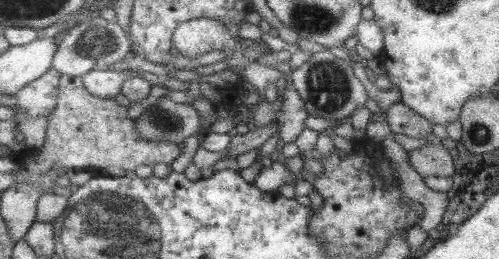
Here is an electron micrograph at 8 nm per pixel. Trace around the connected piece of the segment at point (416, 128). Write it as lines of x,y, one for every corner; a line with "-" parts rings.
401,100
393,103
387,111
387,121
391,132
404,134
410,138
425,138
432,132
432,123
421,114
414,112

